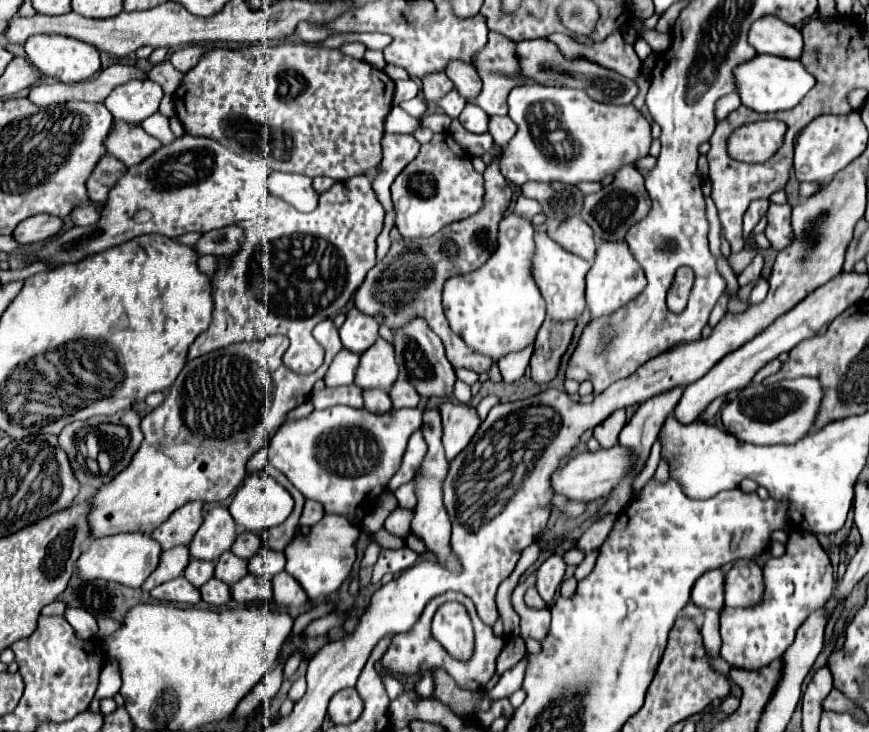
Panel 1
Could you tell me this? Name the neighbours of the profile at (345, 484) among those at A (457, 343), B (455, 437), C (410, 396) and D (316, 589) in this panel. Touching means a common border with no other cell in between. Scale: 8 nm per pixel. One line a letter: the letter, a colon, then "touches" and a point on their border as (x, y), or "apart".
A: apart
B: apart
C: touches (405, 407)
D: touches (345, 517)

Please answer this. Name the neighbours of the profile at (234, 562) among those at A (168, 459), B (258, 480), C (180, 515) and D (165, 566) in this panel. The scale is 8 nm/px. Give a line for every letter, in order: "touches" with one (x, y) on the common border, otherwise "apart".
A: apart
B: apart
C: apart
D: apart

